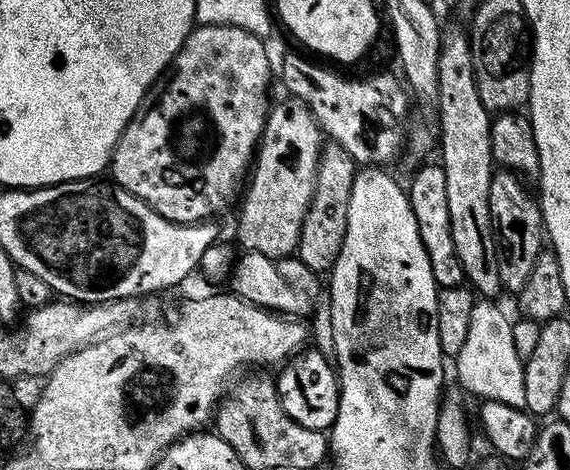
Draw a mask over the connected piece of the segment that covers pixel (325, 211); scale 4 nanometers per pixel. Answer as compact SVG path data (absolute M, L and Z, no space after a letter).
M330 142L321 149L320 162L316 169L315 192L300 227L300 240L296 251L298 259L314 273L327 273L336 264L345 238L350 192L357 171L355 160L350 158L348 152L340 145Z

